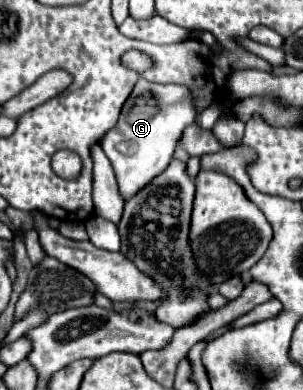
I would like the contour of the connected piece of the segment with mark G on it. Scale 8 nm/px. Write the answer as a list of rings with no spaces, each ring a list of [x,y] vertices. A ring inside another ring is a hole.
[[[140,79],[126,99],[116,127],[112,127],[102,139],[100,147],[112,163],[118,179],[118,189],[124,201],[142,191],[154,177],[158,177],[168,163],[180,141],[182,129],[194,121],[194,109],[188,89],[182,85],[158,85]]]

